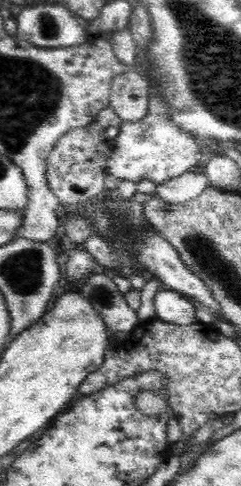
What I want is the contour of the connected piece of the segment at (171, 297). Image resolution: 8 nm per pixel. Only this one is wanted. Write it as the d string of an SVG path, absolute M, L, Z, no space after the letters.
M159 290L154 297L156 315L161 321L175 325L189 325L198 321L195 318L197 304L175 290Z

